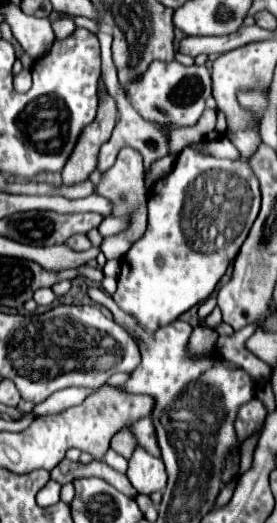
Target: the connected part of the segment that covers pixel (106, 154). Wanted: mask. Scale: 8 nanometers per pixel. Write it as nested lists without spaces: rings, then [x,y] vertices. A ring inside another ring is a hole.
[[[110,48],[102,50],[102,72],[108,72],[108,76],[104,76],[106,80],[106,88],[108,88],[108,94],[112,94],[114,102],[116,102],[116,108],[118,108],[118,122],[116,122],[116,128],[112,132],[112,138],[100,148],[100,154],[98,154],[98,170],[108,170],[108,166],[114,164],[114,158],[116,154],[124,148],[124,146],[130,146],[134,150],[138,150],[142,156],[144,156],[144,166],[148,168],[154,160],[162,158],[168,154],[168,136],[162,134],[162,130],[158,130],[154,124],[150,122],[144,122],[136,110],[130,106],[128,98],[124,96],[124,92],[120,90],[120,82],[116,78],[116,68],[114,68],[114,62],[112,62],[112,54],[110,54]]]

